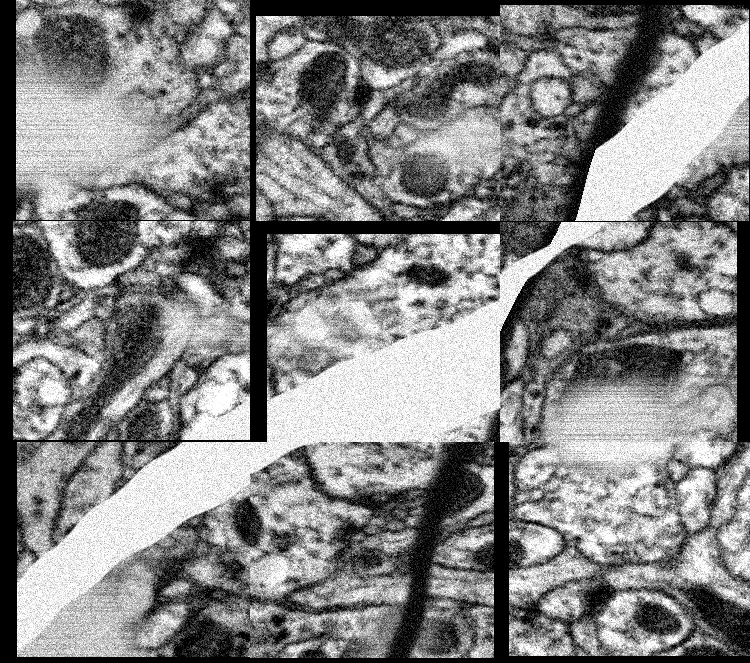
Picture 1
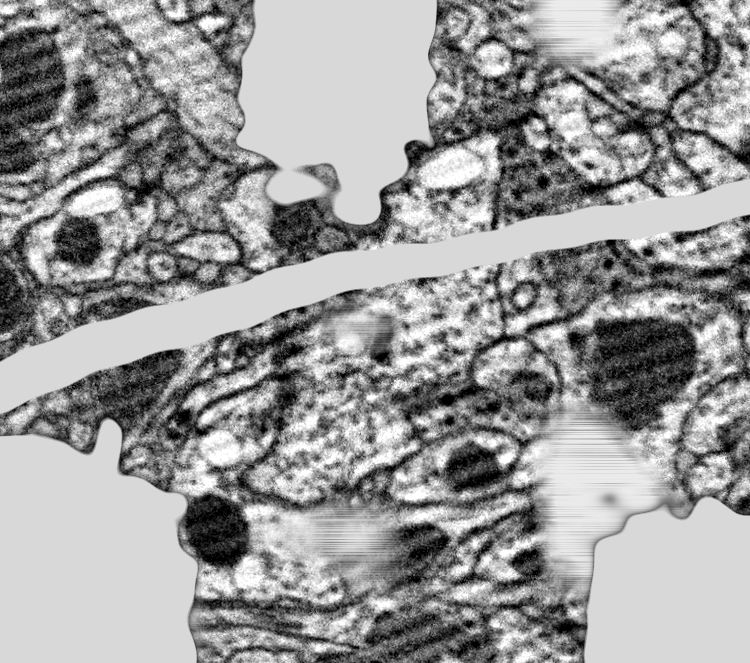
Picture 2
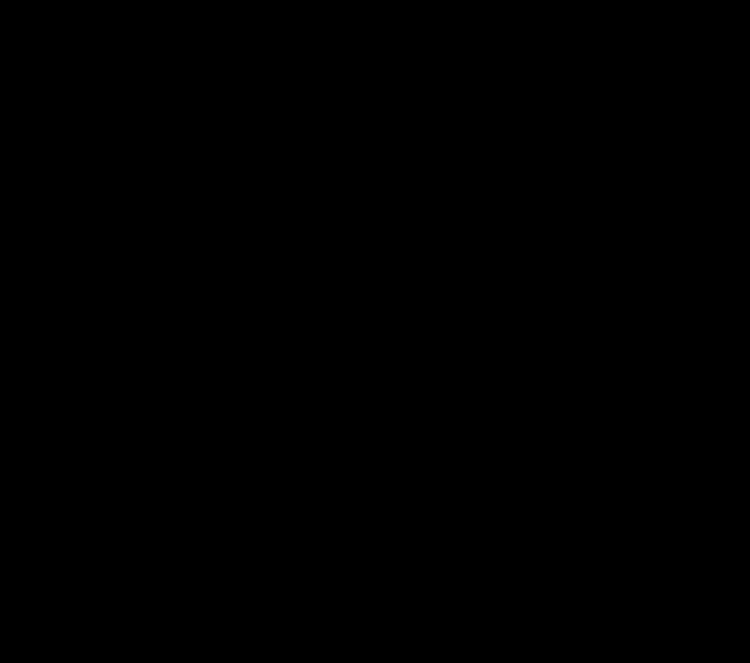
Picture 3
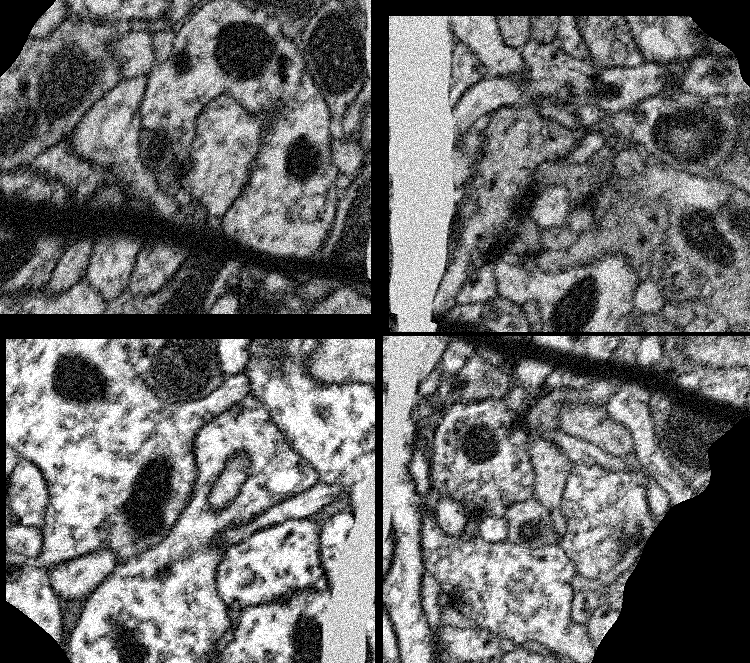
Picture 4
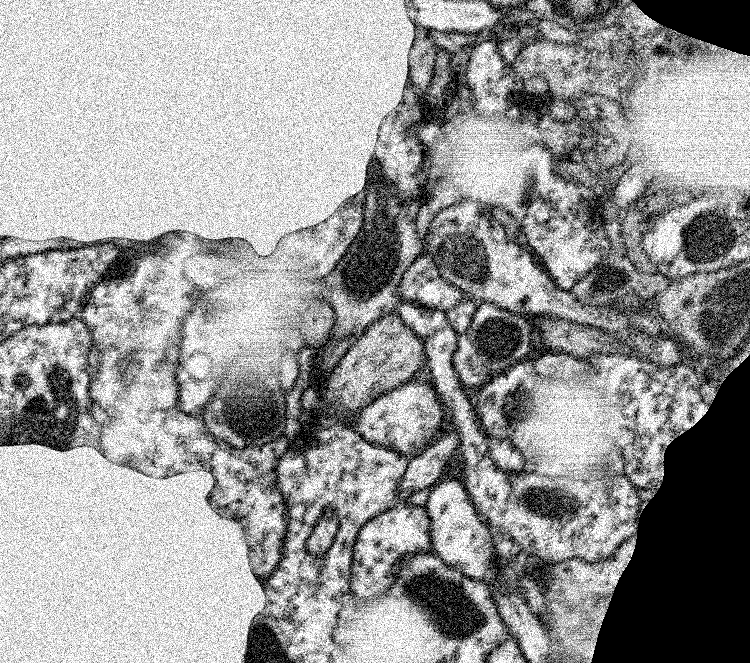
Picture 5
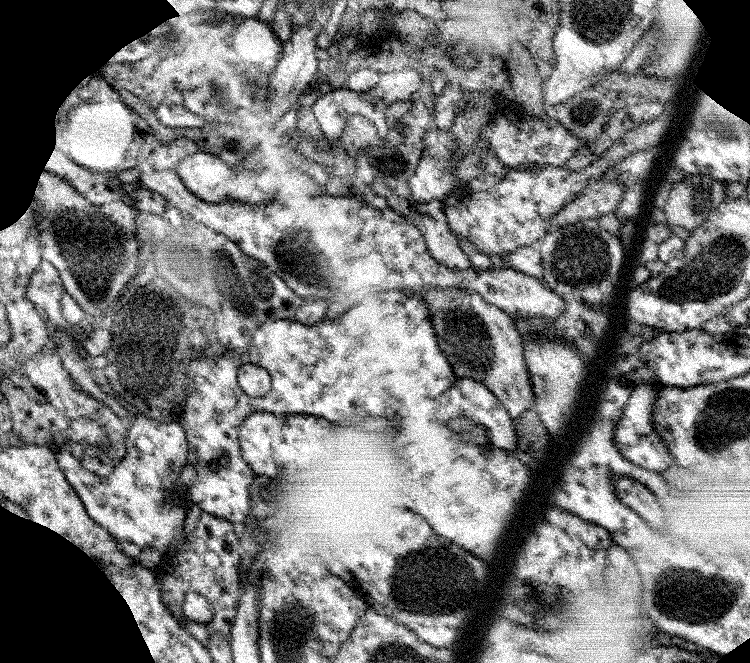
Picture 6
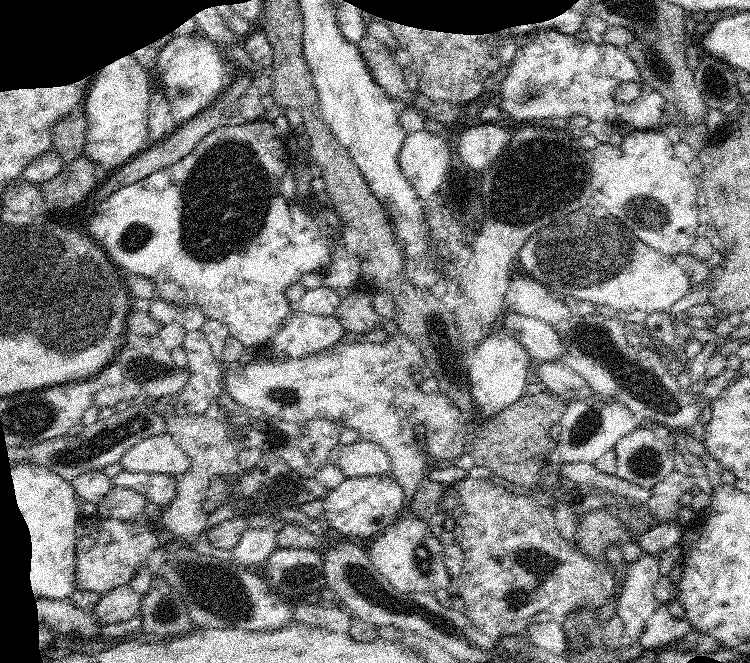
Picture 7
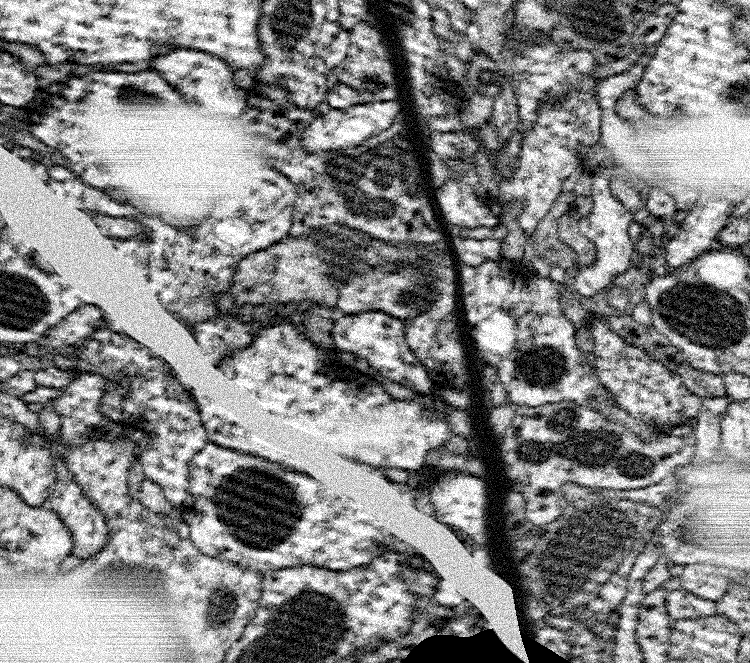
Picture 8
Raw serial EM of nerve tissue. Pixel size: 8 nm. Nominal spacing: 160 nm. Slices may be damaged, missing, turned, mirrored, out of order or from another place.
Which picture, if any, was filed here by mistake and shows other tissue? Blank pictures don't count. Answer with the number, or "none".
7

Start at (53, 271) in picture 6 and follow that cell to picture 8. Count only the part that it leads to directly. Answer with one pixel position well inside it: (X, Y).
(708, 583)

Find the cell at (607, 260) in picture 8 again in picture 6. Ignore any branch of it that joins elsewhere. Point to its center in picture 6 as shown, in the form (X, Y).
(332, 110)

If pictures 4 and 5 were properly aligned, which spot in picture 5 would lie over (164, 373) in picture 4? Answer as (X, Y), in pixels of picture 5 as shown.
(236, 422)

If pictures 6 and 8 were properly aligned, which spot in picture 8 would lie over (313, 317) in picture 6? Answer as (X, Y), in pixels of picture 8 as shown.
(499, 403)

